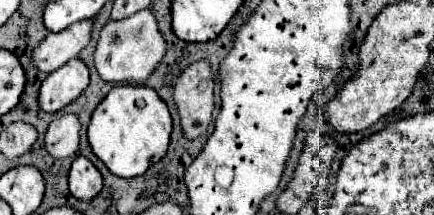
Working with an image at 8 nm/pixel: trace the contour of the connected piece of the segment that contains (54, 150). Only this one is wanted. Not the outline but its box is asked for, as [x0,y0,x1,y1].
[44,115,80,159]

